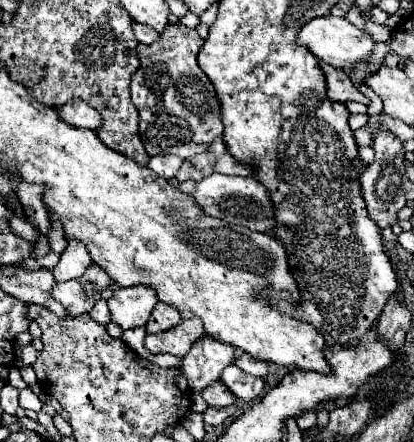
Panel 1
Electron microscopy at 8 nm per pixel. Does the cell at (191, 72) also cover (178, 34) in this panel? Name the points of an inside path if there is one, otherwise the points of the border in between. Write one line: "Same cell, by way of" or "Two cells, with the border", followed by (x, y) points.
Same cell, by way of (185, 67)

